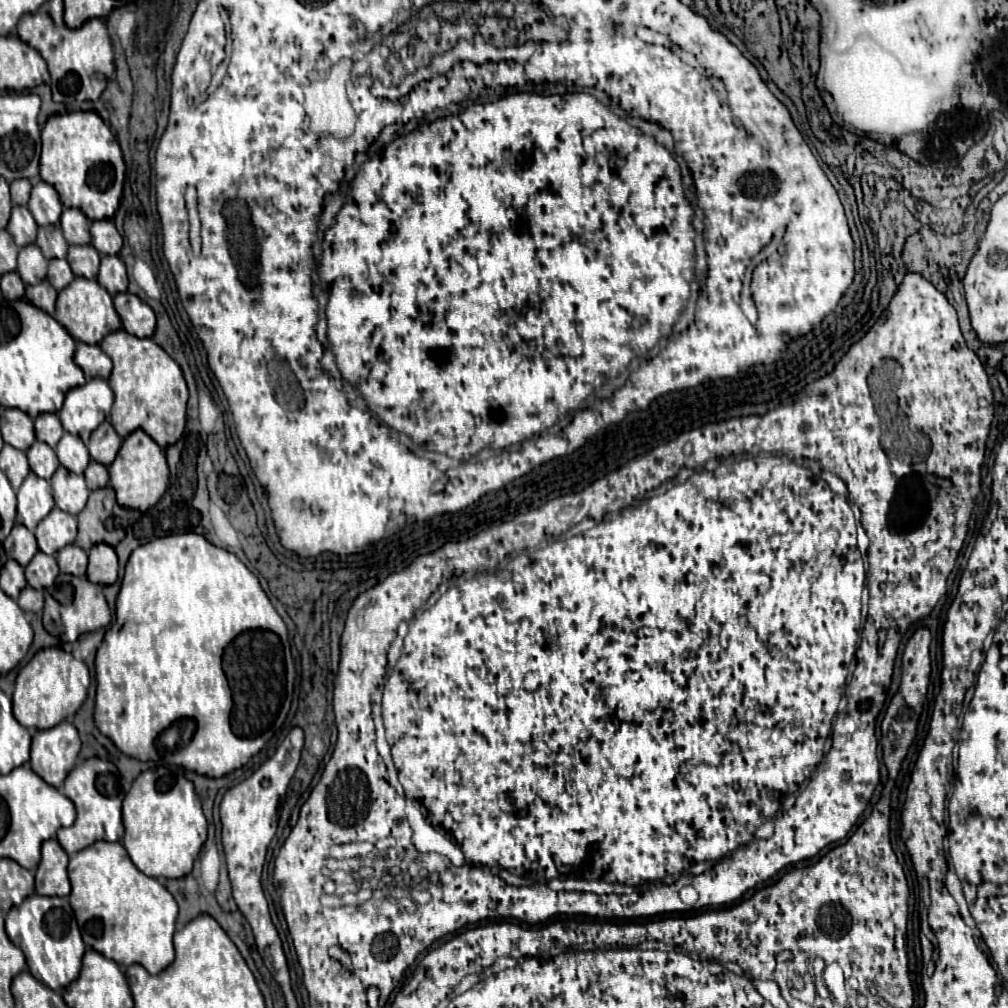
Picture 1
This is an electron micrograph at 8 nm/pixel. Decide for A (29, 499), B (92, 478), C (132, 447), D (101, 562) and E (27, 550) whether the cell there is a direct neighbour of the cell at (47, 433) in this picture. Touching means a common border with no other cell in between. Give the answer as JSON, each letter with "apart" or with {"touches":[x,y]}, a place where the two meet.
{"A":"apart","B":"apart","C":"apart","D":"apart","E":"apart"}

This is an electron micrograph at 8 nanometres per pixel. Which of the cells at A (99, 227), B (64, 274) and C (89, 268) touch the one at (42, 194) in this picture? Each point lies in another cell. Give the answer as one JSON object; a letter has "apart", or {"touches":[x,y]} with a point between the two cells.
{"A":"apart","B":"apart","C":"apart"}

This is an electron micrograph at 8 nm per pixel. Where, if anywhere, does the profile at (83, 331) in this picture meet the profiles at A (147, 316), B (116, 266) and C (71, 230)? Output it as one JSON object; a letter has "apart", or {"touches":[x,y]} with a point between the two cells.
{"A":{"touches":[117,312]},"B":{"touches":[104,287]},"C":"apart"}

